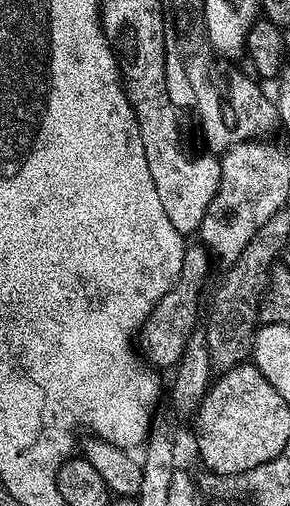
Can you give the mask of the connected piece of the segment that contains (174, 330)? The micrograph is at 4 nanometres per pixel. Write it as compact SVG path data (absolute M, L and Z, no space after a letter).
M195 242L192 248L191 245L184 247L181 274L177 282L171 287L169 294L165 294L161 302L157 302L157 306L151 311L141 329L141 356L148 365L159 370L171 370L185 354L191 333L196 331L198 325L195 323L201 320L199 299L202 298L203 287L207 284L207 260L209 261L209 253L202 243Z

